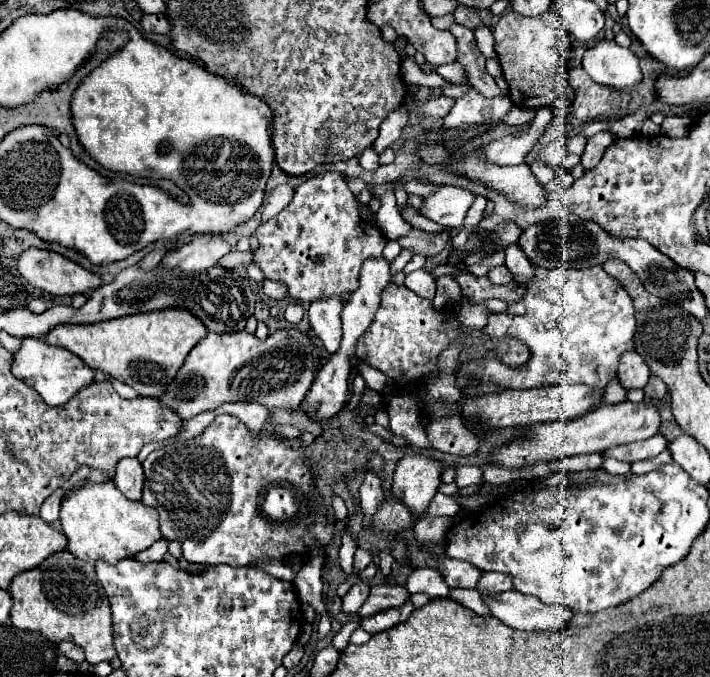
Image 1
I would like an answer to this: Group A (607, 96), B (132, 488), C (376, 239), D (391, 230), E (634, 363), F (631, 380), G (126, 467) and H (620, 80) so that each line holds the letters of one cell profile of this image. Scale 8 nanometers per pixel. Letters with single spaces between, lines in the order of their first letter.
A
B G
C
D
E F
H

